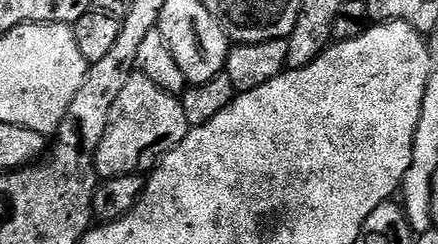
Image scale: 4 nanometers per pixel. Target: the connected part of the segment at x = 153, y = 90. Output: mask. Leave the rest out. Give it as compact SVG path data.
M135 73L127 85L123 85L119 101L112 106L107 133L103 133L103 141L99 141L93 168L101 179L148 172L168 151L178 147L189 136L190 130L180 98L159 89L159 85L147 81L145 75Z

